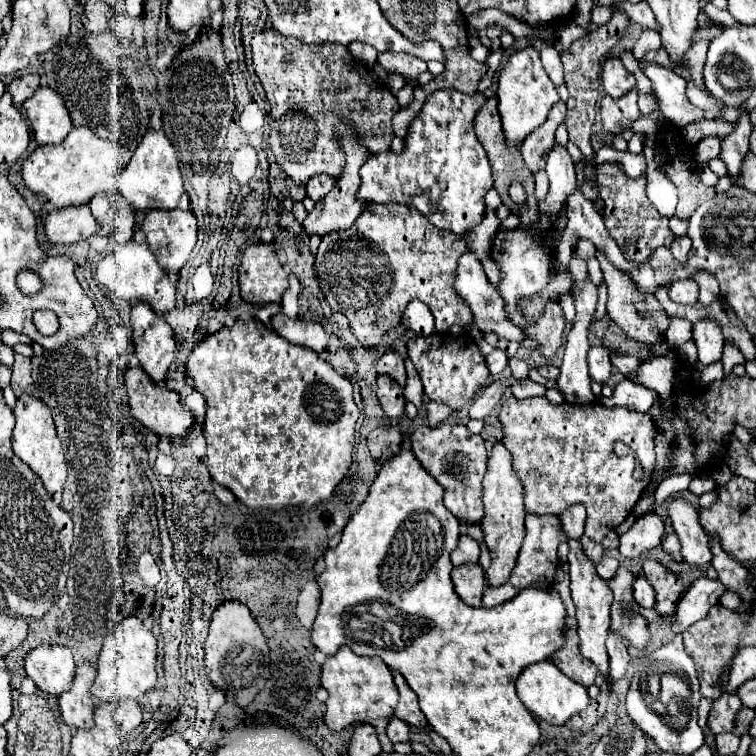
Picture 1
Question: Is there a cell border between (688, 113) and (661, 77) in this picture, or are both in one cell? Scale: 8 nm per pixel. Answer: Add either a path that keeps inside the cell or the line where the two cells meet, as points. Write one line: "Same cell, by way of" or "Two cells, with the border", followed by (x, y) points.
Same cell, by way of (675, 97)

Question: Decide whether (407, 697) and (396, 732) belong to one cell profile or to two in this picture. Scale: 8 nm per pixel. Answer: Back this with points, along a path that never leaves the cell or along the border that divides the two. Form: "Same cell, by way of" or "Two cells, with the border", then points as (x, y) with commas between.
Two cells, with the border (394, 715), (397, 718), (399, 718), (399, 720), (402, 720), (405, 724), (408, 724), (410, 727)

